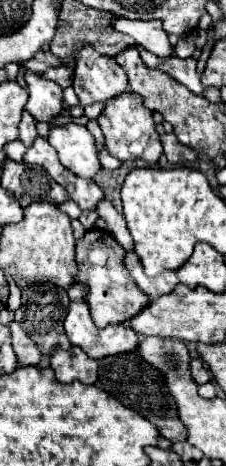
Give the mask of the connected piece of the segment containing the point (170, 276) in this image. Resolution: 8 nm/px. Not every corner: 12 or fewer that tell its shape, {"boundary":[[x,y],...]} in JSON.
{"boundary":[[137,254],[125,256],[125,268],[149,298],[169,294],[179,284],[175,272],[149,278]]}

